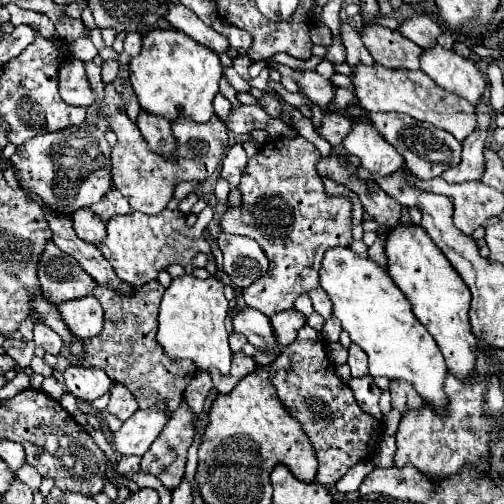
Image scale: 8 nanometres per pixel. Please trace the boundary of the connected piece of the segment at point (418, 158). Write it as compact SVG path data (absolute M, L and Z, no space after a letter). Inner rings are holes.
M368 112L368 118L374 122L376 130L398 150L408 170L420 180L438 178L444 170L460 164L462 144L450 132L444 132L428 122L420 122L398 112Z

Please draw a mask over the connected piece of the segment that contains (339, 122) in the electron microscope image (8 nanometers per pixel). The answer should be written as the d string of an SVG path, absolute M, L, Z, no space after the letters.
M324 114L318 134L328 140L332 146L340 146L344 136L352 130L352 120L340 114Z

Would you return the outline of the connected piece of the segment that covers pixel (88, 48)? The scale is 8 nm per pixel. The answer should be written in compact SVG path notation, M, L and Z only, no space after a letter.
M85 34L71 42L70 46L74 51L74 56L83 62L93 60L93 58L98 54L98 50Z

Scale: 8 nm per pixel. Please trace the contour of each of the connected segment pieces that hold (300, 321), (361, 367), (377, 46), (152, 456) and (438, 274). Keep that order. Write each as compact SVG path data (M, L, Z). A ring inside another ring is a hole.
M286 310L286 312L280 312L280 314L274 314L272 318L272 326L274 326L274 332L278 336L278 342L280 346L284 348L286 344L294 342L298 330L306 324L306 316L298 310Z
M352 344L350 350L348 350L348 366L352 370L352 376L354 378L360 378L360 376L366 376L368 374L368 356L364 354L364 350L360 350L360 346Z
M362 26L360 38L372 58L386 68L420 68L422 48L404 38L398 30L382 28L382 26Z
M182 402L142 456L142 470L154 474L168 490L174 490L184 476L186 452L194 440L194 418L194 412Z
M402 224L390 228L384 250L388 258L388 274L392 276L396 286L404 292L404 296L410 300L416 318L438 342L440 352L446 358L448 370L456 378L468 378L474 372L476 352L454 352L454 342L472 342L472 330L468 322L468 308L470 308L468 286L452 268L442 250L428 238L426 230L422 230L420 226Z

